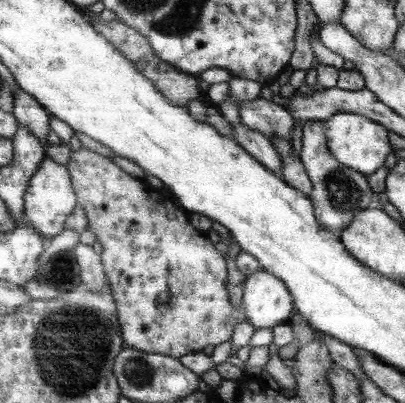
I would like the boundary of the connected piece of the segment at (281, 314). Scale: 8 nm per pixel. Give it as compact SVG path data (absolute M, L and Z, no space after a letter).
M258 270L247 277L242 298L242 310L256 328L281 325L293 314L294 299L278 276Z

